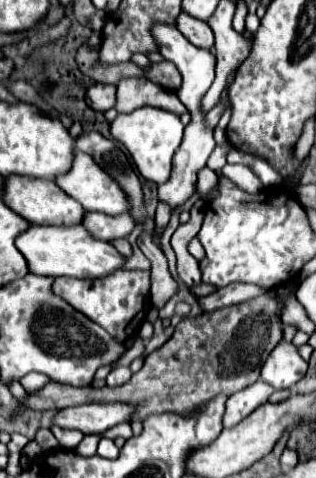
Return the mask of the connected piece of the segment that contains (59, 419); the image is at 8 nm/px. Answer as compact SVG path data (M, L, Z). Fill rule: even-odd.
M87 403L61 409L53 423L63 429L77 429L85 435L103 433L117 423L129 423L133 417L133 405L125 403Z

